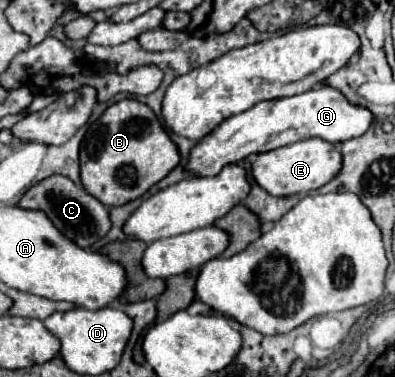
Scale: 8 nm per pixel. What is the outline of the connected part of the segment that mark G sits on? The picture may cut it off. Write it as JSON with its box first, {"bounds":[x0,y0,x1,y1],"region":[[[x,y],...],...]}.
{"bounds":[183,84,373,176],"region":[[[319,84],[291,98],[259,102],[253,108],[223,120],[191,148],[189,160],[183,168],[193,176],[215,176],[227,164],[237,164],[251,154],[271,152],[275,148],[289,146],[305,138],[321,138],[331,144],[357,138],[369,130],[371,122],[373,114],[367,108],[353,106],[339,90]]]}

